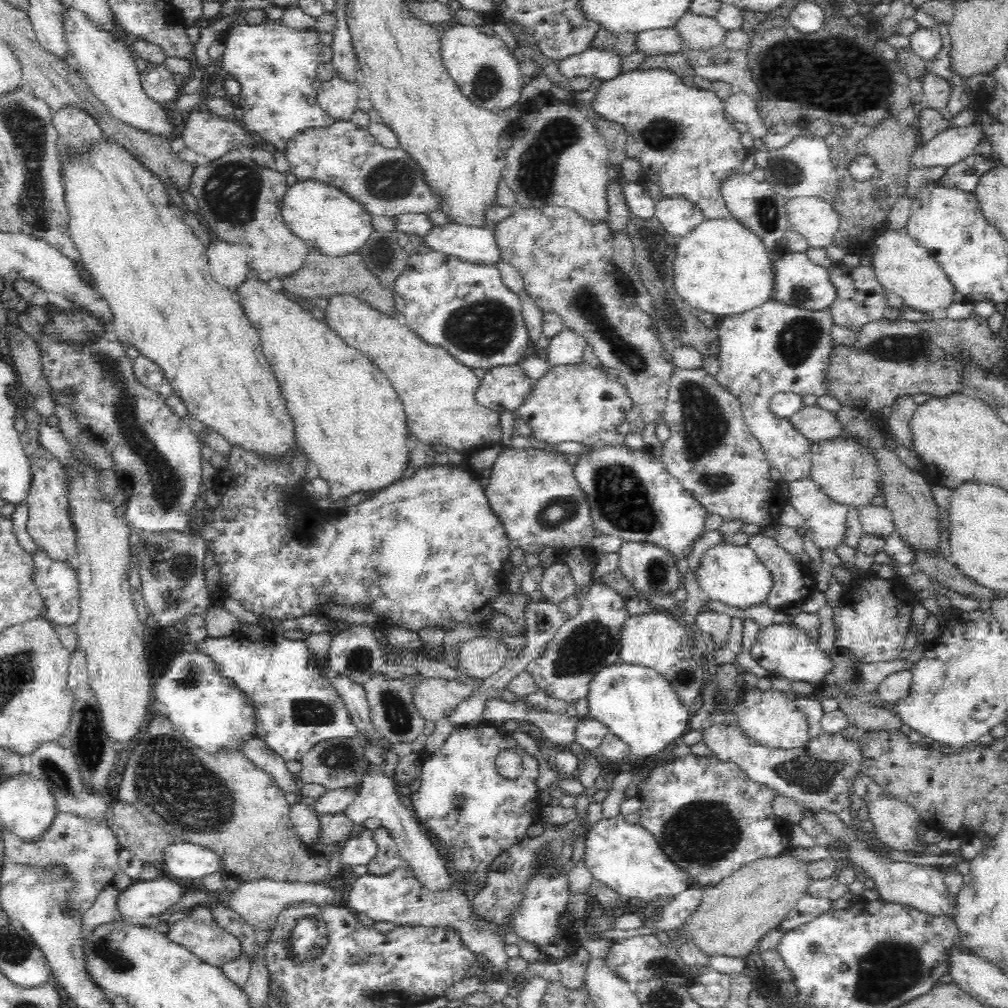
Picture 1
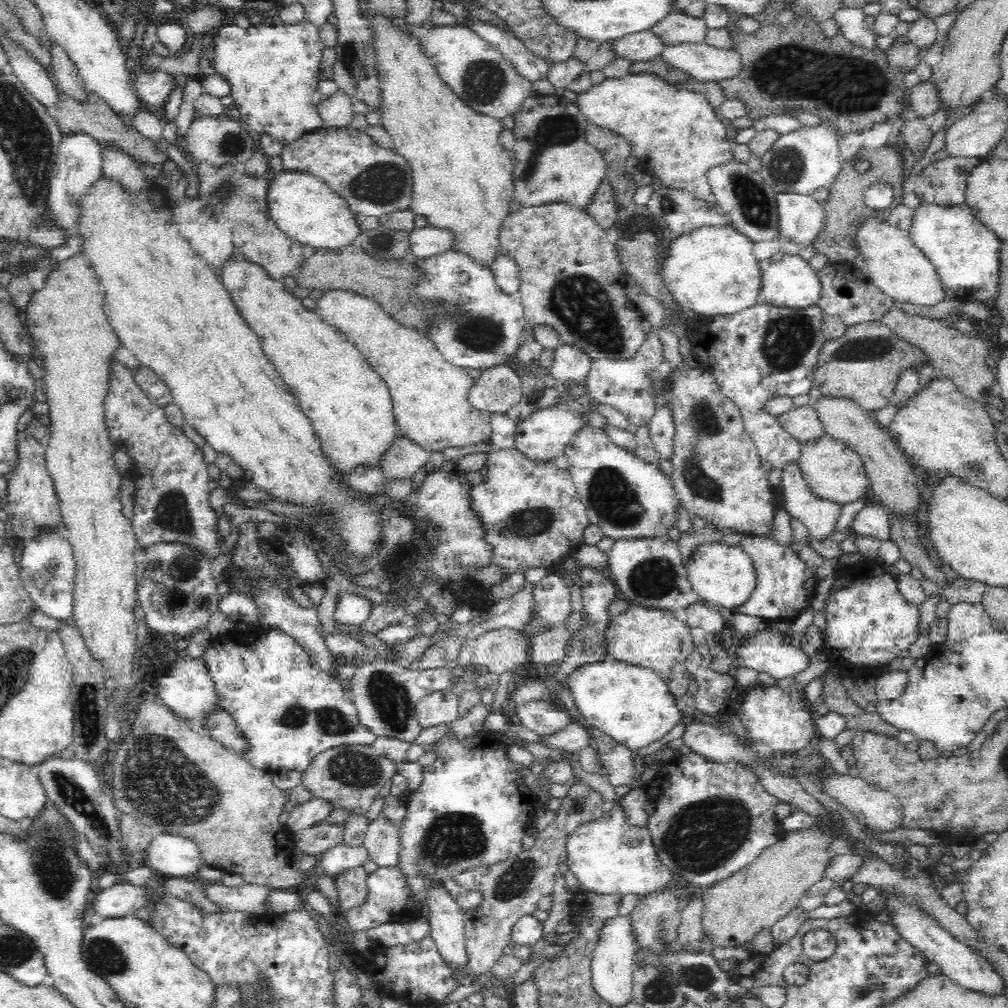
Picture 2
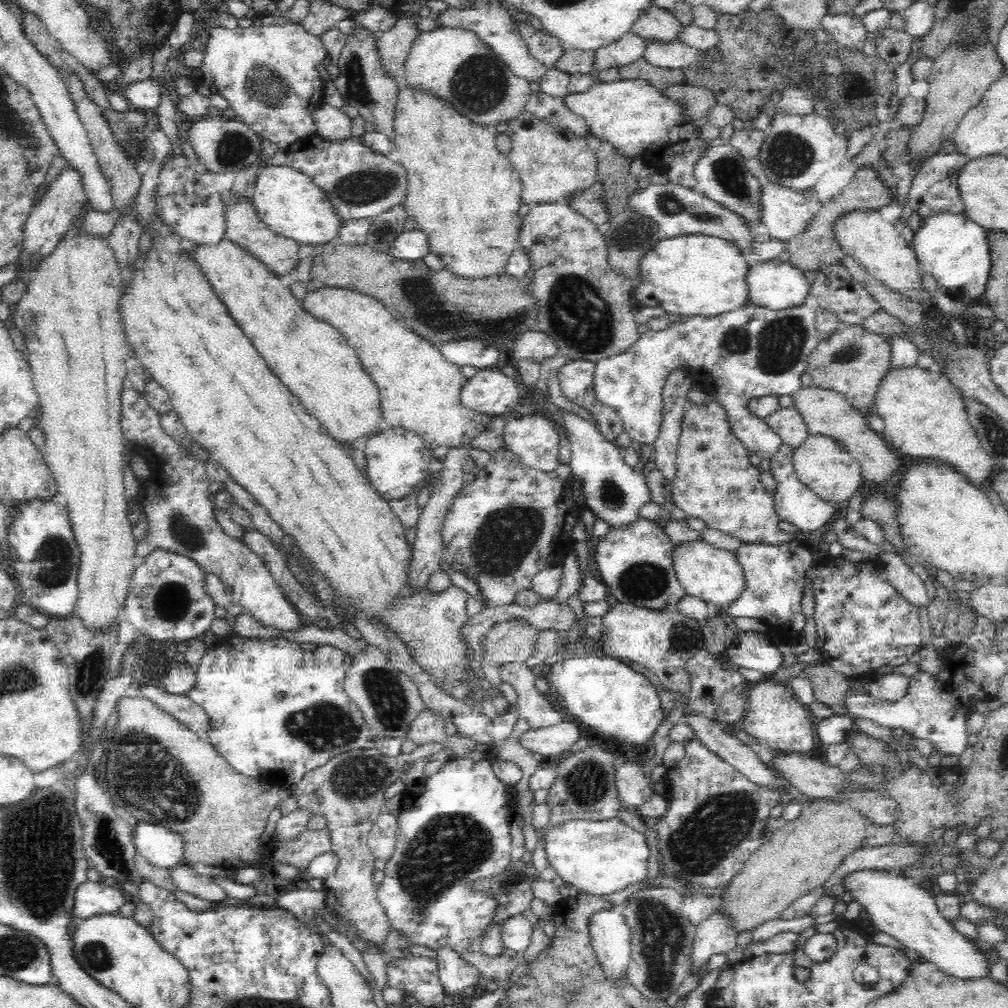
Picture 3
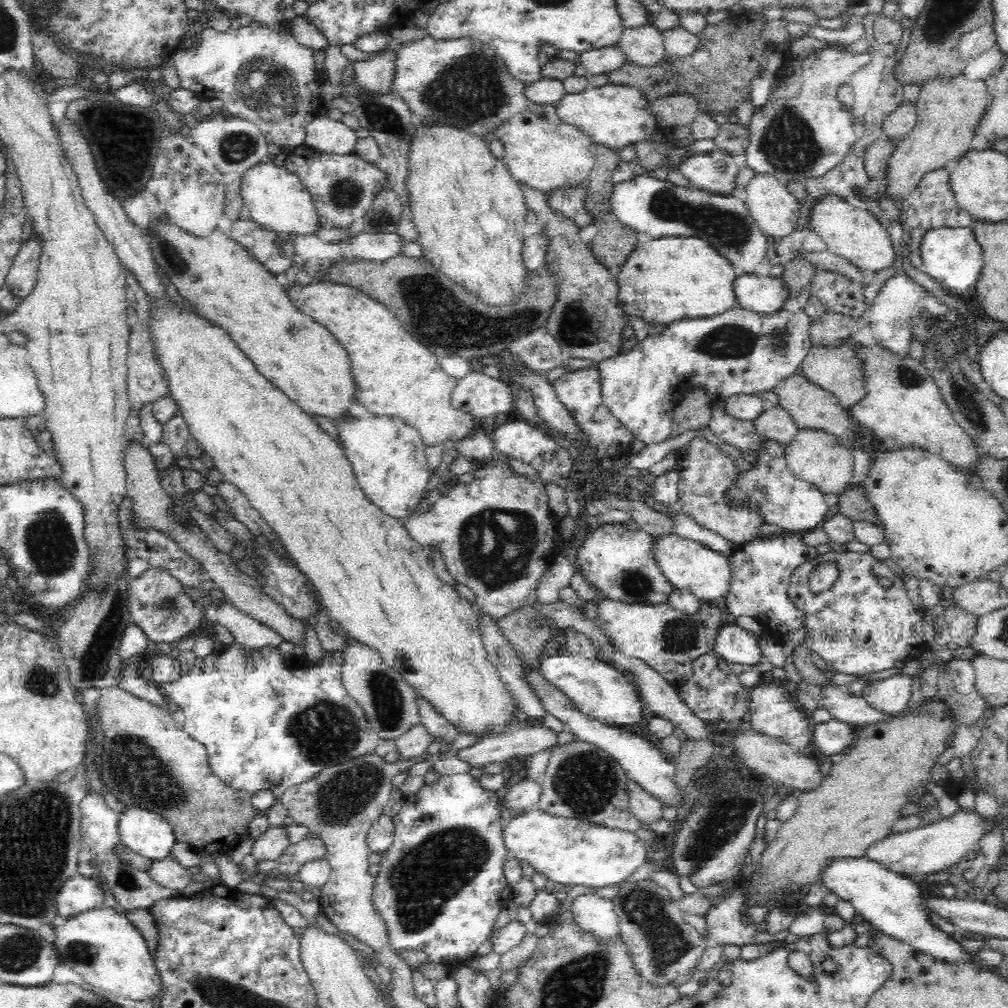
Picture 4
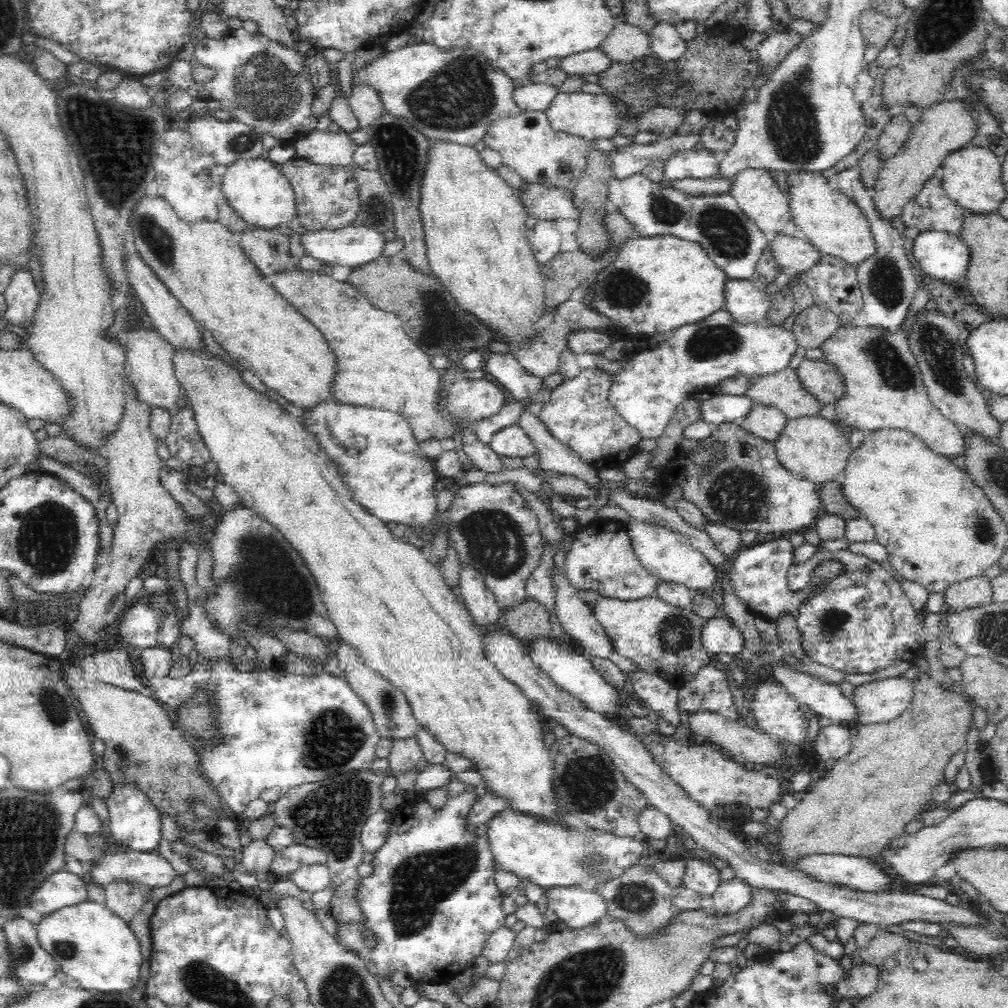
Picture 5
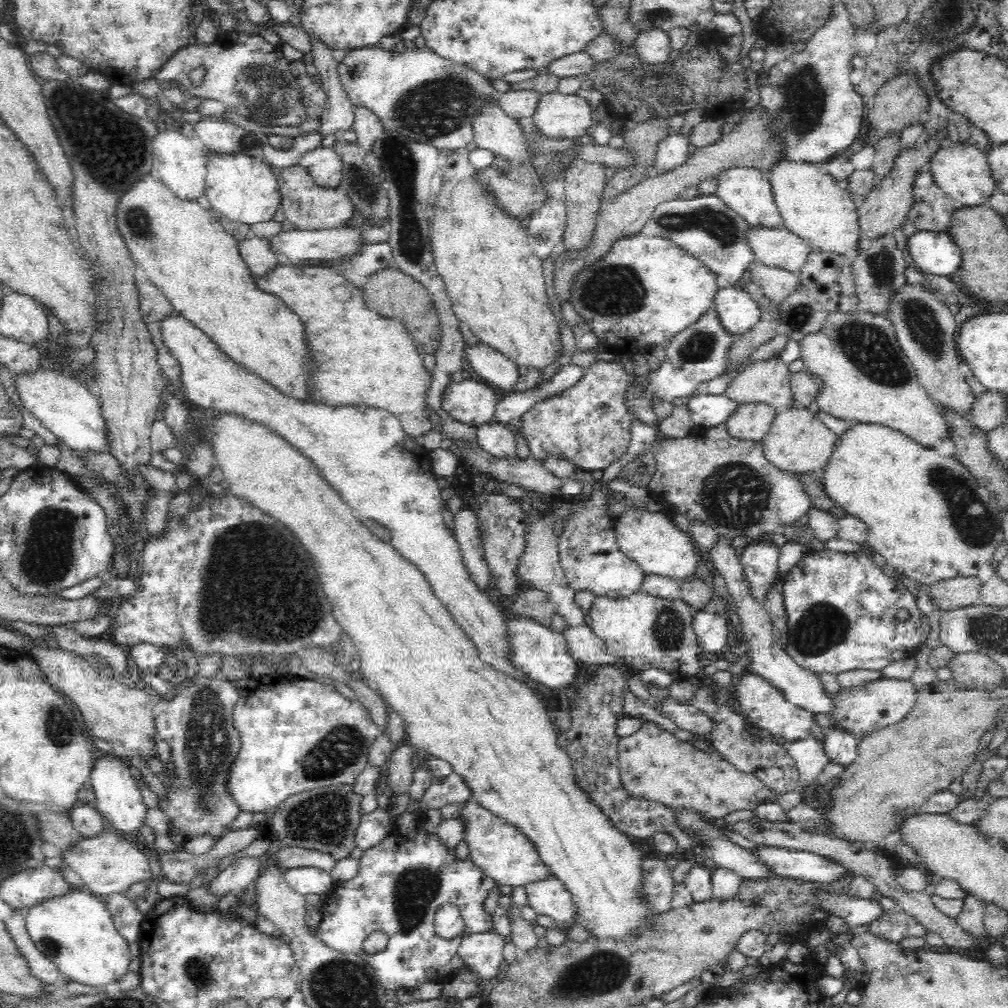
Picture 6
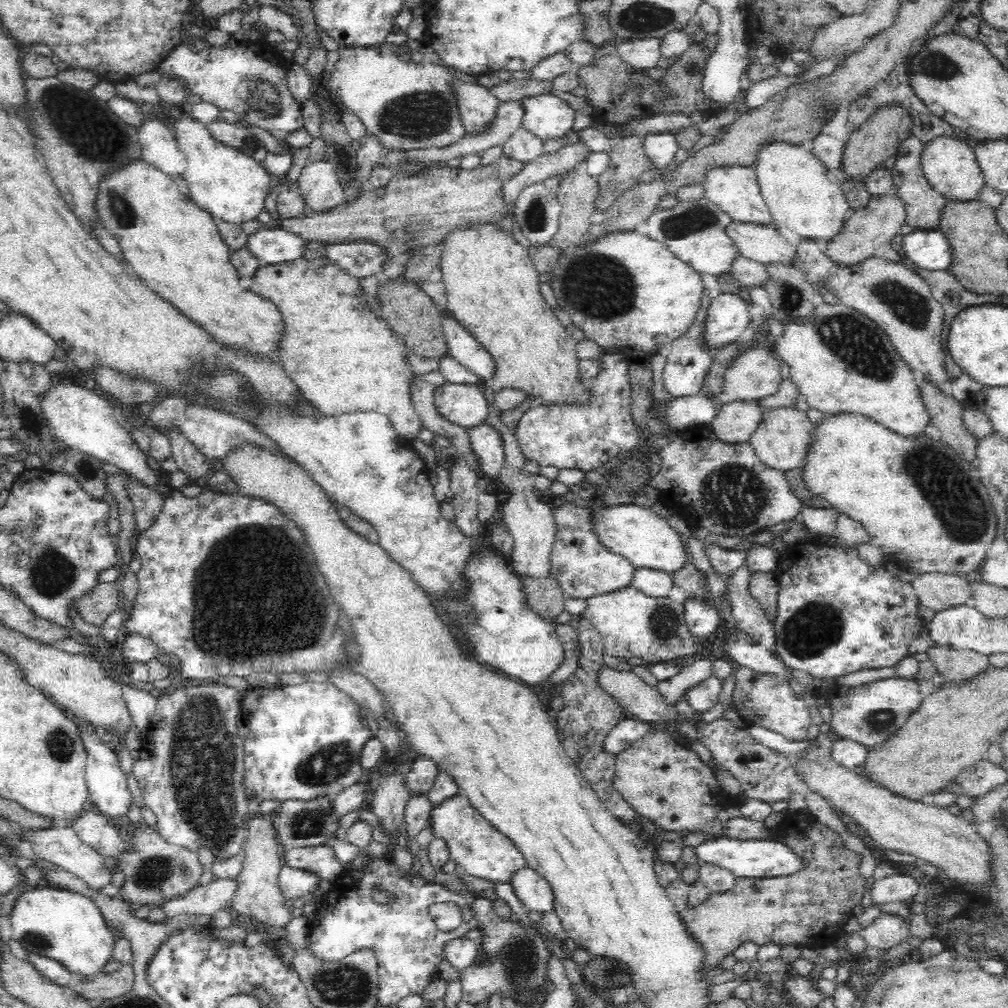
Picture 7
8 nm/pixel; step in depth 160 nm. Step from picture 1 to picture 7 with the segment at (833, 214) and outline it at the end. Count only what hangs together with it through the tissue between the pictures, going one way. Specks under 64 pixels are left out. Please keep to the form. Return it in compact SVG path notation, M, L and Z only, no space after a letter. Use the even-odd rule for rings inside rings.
M740 165L728 168L712 168L703 183L704 196L722 211L728 213L733 221L767 225L773 222L770 209L762 197L760 184L754 167Z

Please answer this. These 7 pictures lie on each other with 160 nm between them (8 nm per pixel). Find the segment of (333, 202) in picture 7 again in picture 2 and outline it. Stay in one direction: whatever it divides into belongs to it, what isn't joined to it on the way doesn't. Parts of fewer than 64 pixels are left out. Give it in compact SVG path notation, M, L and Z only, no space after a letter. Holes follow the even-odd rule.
M340 89L336 90L332 96L323 97L318 112L324 121L324 126L343 127L349 125L354 116L353 101L348 93L344 93Z

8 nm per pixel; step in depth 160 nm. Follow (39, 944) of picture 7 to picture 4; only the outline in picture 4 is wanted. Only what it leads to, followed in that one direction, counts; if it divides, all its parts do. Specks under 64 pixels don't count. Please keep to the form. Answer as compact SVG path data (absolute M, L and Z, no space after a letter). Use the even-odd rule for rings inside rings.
M105 906L84 912L78 917L72 917L64 926L54 926L56 940L53 946L57 951L59 960L63 960L74 969L84 980L94 987L94 990L105 993L112 998L117 998L130 1005L132 1002L144 1000L161 1000L165 996L165 986L162 977L157 974L154 953L148 949L148 943L143 934L131 924L131 921L115 908Z

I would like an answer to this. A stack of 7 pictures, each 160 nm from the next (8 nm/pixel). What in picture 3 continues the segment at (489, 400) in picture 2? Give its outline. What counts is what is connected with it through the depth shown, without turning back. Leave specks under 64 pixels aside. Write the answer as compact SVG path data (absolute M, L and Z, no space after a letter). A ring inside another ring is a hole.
M497 367L488 369L480 369L475 376L463 387L461 392L461 404L471 410L486 415L506 415L514 409L518 400L522 397L523 389L520 382L516 382L512 378L508 378L506 374L502 374Z

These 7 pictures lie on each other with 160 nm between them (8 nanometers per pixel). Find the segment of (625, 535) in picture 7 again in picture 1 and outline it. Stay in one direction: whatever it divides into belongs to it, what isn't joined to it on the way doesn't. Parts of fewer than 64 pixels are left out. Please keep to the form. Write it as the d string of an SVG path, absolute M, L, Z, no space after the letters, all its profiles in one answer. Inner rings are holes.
M730 541L721 542L704 552L695 573L699 588L706 592L705 597L729 607L744 609L764 604L772 590L772 573L754 550L748 545L738 546Z

